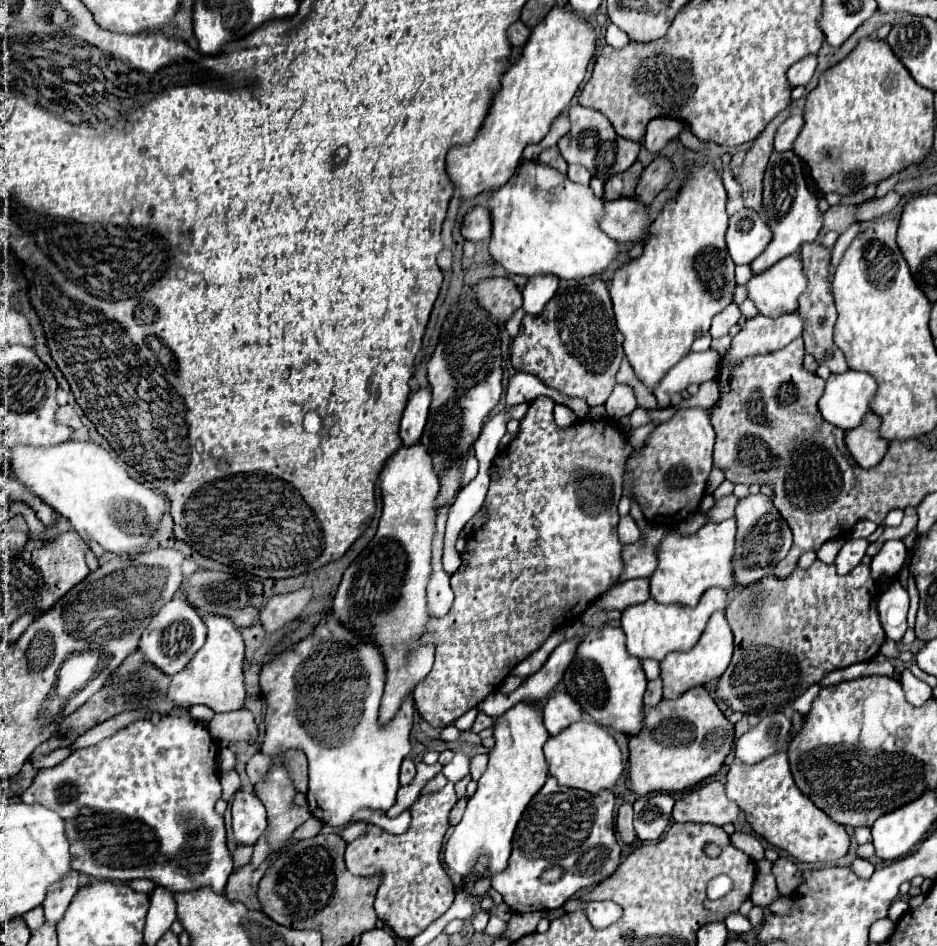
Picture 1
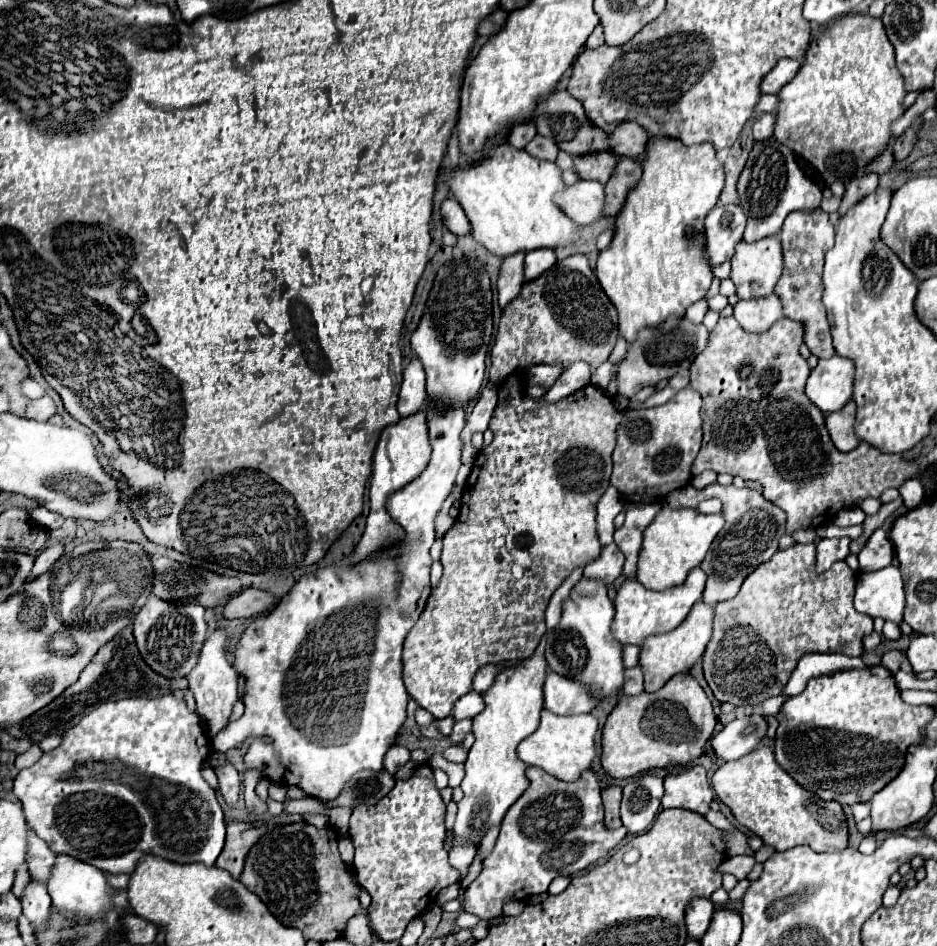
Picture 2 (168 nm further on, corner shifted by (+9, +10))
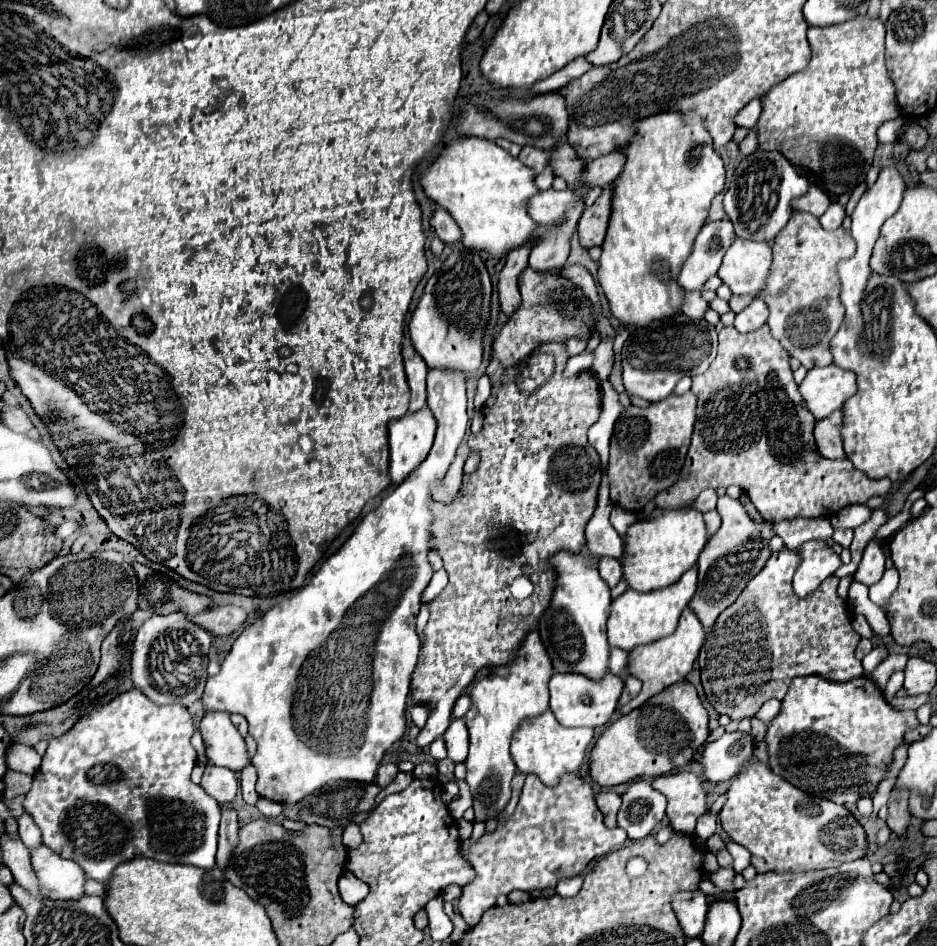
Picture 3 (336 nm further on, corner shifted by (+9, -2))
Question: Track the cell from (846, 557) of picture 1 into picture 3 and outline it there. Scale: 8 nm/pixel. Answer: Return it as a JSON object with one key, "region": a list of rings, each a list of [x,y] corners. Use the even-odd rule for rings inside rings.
{"region":[[[805,542],[799,548],[801,564],[793,578],[793,592],[799,598],[807,598],[813,594],[821,582],[843,564],[841,556],[835,554],[827,542]]]}

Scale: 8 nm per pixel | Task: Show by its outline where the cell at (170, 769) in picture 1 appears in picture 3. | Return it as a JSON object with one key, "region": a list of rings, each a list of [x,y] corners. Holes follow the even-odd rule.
{"region":[[[137,688],[117,696],[115,700],[111,700],[111,704],[105,704],[99,712],[93,712],[91,716],[85,716],[83,720],[79,720],[79,724],[75,724],[75,728],[71,728],[71,732],[55,738],[49,742],[47,752],[43,754],[43,762],[41,768],[35,772],[33,776],[33,786],[31,790],[25,794],[23,800],[23,808],[25,812],[33,818],[33,822],[41,828],[43,832],[43,844],[47,848],[51,848],[53,852],[57,852],[59,856],[77,862],[85,874],[101,884],[109,884],[113,870],[119,864],[125,864],[129,860],[135,858],[151,858],[151,860],[159,860],[159,862],[171,862],[171,864],[191,864],[197,868],[215,868],[215,852],[217,852],[217,832],[219,832],[219,820],[221,820],[221,808],[217,804],[217,800],[213,796],[209,796],[201,786],[191,782],[191,770],[197,762],[197,752],[191,746],[191,734],[193,734],[193,724],[191,724],[191,716],[187,712],[185,706],[181,704],[167,704],[167,706],[159,706],[155,702],[151,702],[143,692],[139,692]]]}

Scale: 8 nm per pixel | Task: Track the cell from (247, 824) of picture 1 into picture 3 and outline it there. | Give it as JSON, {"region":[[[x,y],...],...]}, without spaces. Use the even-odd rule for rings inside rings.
{"region":[[[207,764],[201,786],[207,794],[211,794],[217,802],[233,802],[239,792],[237,774],[229,768]]]}

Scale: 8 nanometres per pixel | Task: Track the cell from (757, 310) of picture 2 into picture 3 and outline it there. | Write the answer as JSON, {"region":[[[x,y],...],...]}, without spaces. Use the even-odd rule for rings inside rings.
{"region":[[[755,298],[747,308],[743,308],[737,316],[735,316],[735,328],[739,332],[751,332],[761,328],[767,322],[769,316],[769,308],[761,298]]]}

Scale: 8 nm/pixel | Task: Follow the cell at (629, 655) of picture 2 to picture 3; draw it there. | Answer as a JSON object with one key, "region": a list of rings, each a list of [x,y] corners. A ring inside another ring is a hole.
{"region":[[[613,648],[611,658],[609,658],[609,670],[615,676],[625,676],[627,674],[627,652]]]}

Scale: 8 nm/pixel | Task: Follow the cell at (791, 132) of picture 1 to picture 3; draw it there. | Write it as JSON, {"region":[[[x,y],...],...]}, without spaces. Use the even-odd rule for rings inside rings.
{"region":[[[751,130],[751,132],[747,134],[747,138],[739,144],[739,150],[747,156],[747,154],[753,154],[757,148],[759,148],[759,142],[757,142],[757,130]]]}

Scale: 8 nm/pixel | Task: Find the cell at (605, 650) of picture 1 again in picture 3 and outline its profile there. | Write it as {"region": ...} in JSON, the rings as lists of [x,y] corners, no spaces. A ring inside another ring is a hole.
{"region":[[[559,552],[551,558],[557,570],[557,586],[551,606],[539,622],[539,634],[543,646],[553,662],[555,672],[577,672],[589,680],[599,682],[609,672],[609,644],[607,644],[607,620],[609,620],[609,586],[599,576],[597,566],[589,564],[583,554]]]}

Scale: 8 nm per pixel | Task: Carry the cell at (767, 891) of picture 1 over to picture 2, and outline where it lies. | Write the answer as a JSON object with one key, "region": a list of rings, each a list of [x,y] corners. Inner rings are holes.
{"region":[[[741,854],[741,856],[729,856],[725,862],[718,868],[719,872],[733,874],[737,880],[745,878],[751,868],[755,864],[755,858],[749,854]]]}

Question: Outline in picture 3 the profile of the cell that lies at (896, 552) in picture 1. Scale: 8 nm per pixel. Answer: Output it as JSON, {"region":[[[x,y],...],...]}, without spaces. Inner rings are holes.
{"region":[[[871,540],[871,544],[867,544],[867,548],[865,548],[863,560],[861,560],[857,572],[853,574],[853,578],[865,586],[871,586],[881,580],[883,572],[885,572],[885,554],[883,554],[879,542]]]}

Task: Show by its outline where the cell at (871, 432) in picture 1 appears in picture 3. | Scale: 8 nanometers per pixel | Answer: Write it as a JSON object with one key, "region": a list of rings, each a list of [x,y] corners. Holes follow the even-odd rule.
{"region":[[[843,410],[833,412],[831,416],[817,422],[815,442],[817,442],[817,448],[819,448],[821,456],[833,458],[833,460],[843,460],[845,458],[841,428],[843,428]]]}

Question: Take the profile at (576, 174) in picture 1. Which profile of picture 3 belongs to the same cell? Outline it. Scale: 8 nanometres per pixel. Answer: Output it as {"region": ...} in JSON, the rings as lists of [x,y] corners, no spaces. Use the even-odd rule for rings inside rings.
{"region":[[[545,168],[543,174],[537,174],[537,178],[535,178],[537,188],[539,188],[539,190],[549,190],[551,184],[553,184],[553,178],[555,178],[553,170],[551,170],[551,168]]]}

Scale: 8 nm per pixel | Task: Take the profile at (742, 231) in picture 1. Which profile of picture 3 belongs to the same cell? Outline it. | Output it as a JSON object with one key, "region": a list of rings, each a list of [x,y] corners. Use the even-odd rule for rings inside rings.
{"region":[[[729,218],[707,222],[697,234],[693,252],[681,268],[679,284],[687,292],[703,288],[705,280],[717,274],[723,254],[727,252],[733,240],[735,240],[735,230]]]}

